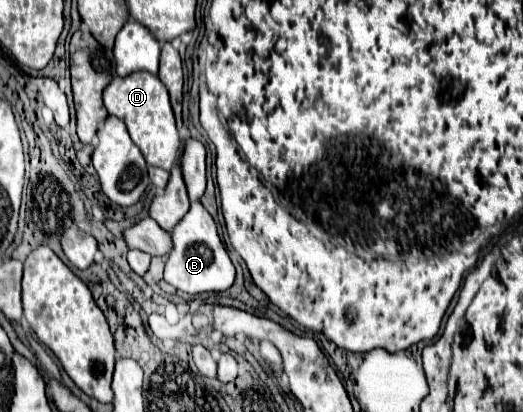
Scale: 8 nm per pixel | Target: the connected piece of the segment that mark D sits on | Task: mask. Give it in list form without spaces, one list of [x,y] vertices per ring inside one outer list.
[[[146,71],[132,73],[130,77],[114,77],[112,83],[104,89],[104,105],[110,115],[126,123],[128,133],[132,135],[132,141],[142,151],[146,163],[170,171],[170,167],[178,159],[180,137],[174,123],[170,97],[162,81],[156,75]]]

